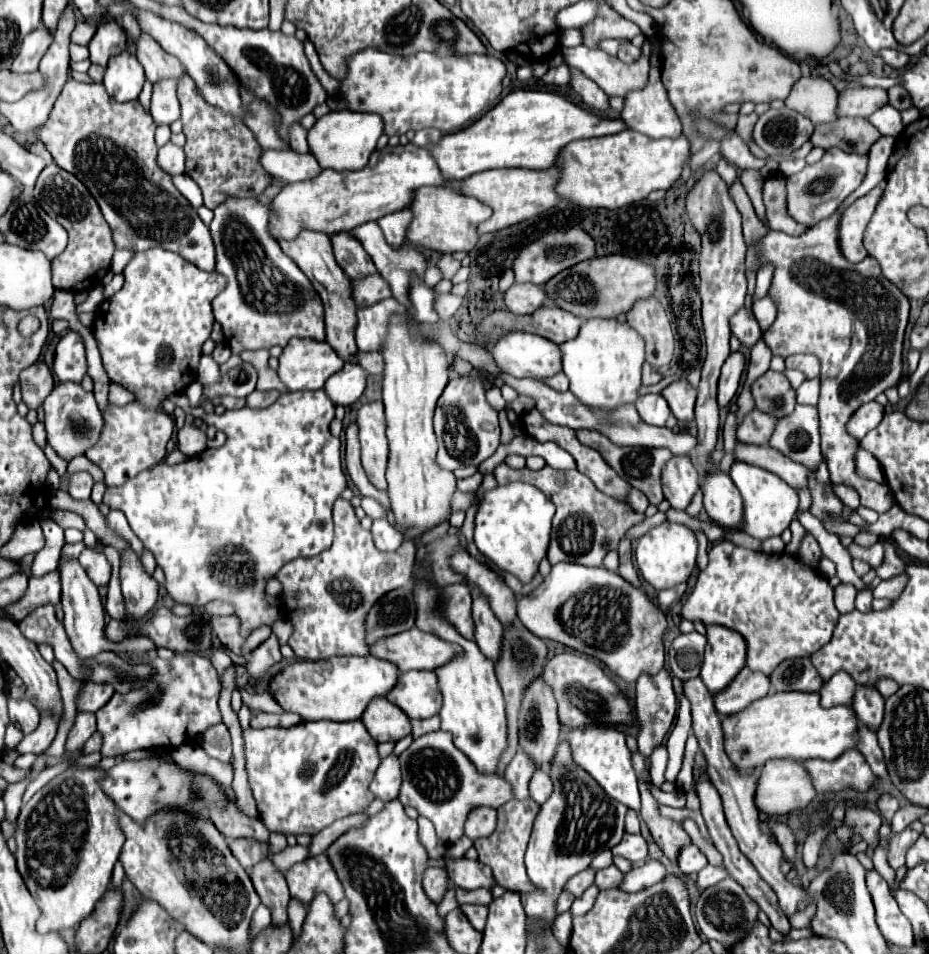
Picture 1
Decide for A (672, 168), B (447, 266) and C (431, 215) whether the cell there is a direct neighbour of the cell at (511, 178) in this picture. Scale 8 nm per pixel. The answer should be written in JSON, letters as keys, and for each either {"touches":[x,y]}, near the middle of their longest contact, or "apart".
{"A":{"touches":[556,182]},"B":"apart","C":{"touches":[482,202]}}

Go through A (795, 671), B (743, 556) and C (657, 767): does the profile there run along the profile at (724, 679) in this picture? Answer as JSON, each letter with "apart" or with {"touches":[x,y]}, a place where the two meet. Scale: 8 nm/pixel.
{"A":"apart","B":{"touches":[733,631]},"C":"apart"}

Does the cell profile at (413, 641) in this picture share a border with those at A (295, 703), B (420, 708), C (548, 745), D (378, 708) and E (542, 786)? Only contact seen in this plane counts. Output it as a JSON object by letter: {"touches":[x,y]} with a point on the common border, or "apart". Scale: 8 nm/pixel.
{"A":{"touches":[386,660]},"B":{"touches":[417,669]},"C":"apart","D":"apart","E":"apart"}

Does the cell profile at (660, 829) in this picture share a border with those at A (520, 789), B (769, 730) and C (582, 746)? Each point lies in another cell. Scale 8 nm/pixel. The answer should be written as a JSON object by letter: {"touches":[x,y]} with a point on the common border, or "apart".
{"A":"apart","B":"apart","C":{"touches":[639,797]}}

